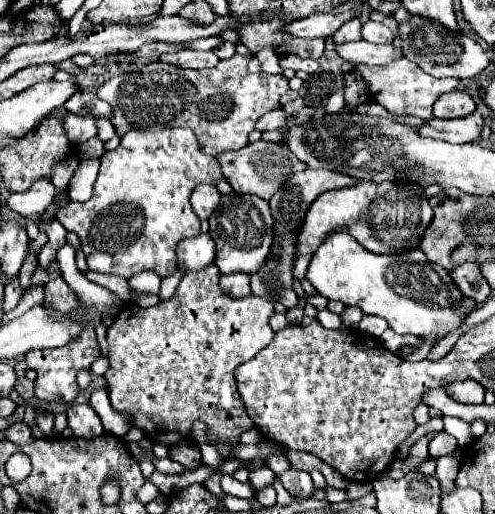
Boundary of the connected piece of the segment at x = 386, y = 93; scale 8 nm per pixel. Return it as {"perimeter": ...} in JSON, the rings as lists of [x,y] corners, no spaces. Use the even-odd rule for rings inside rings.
{"perimeter":[[[400,59],[386,67],[366,67],[364,63],[352,63],[352,71],[358,73],[368,87],[368,93],[374,101],[378,101],[388,113],[392,115],[414,115],[420,119],[432,117],[434,101],[450,91],[456,91],[460,81],[458,79],[436,79],[424,73],[416,63],[408,59]]]}

